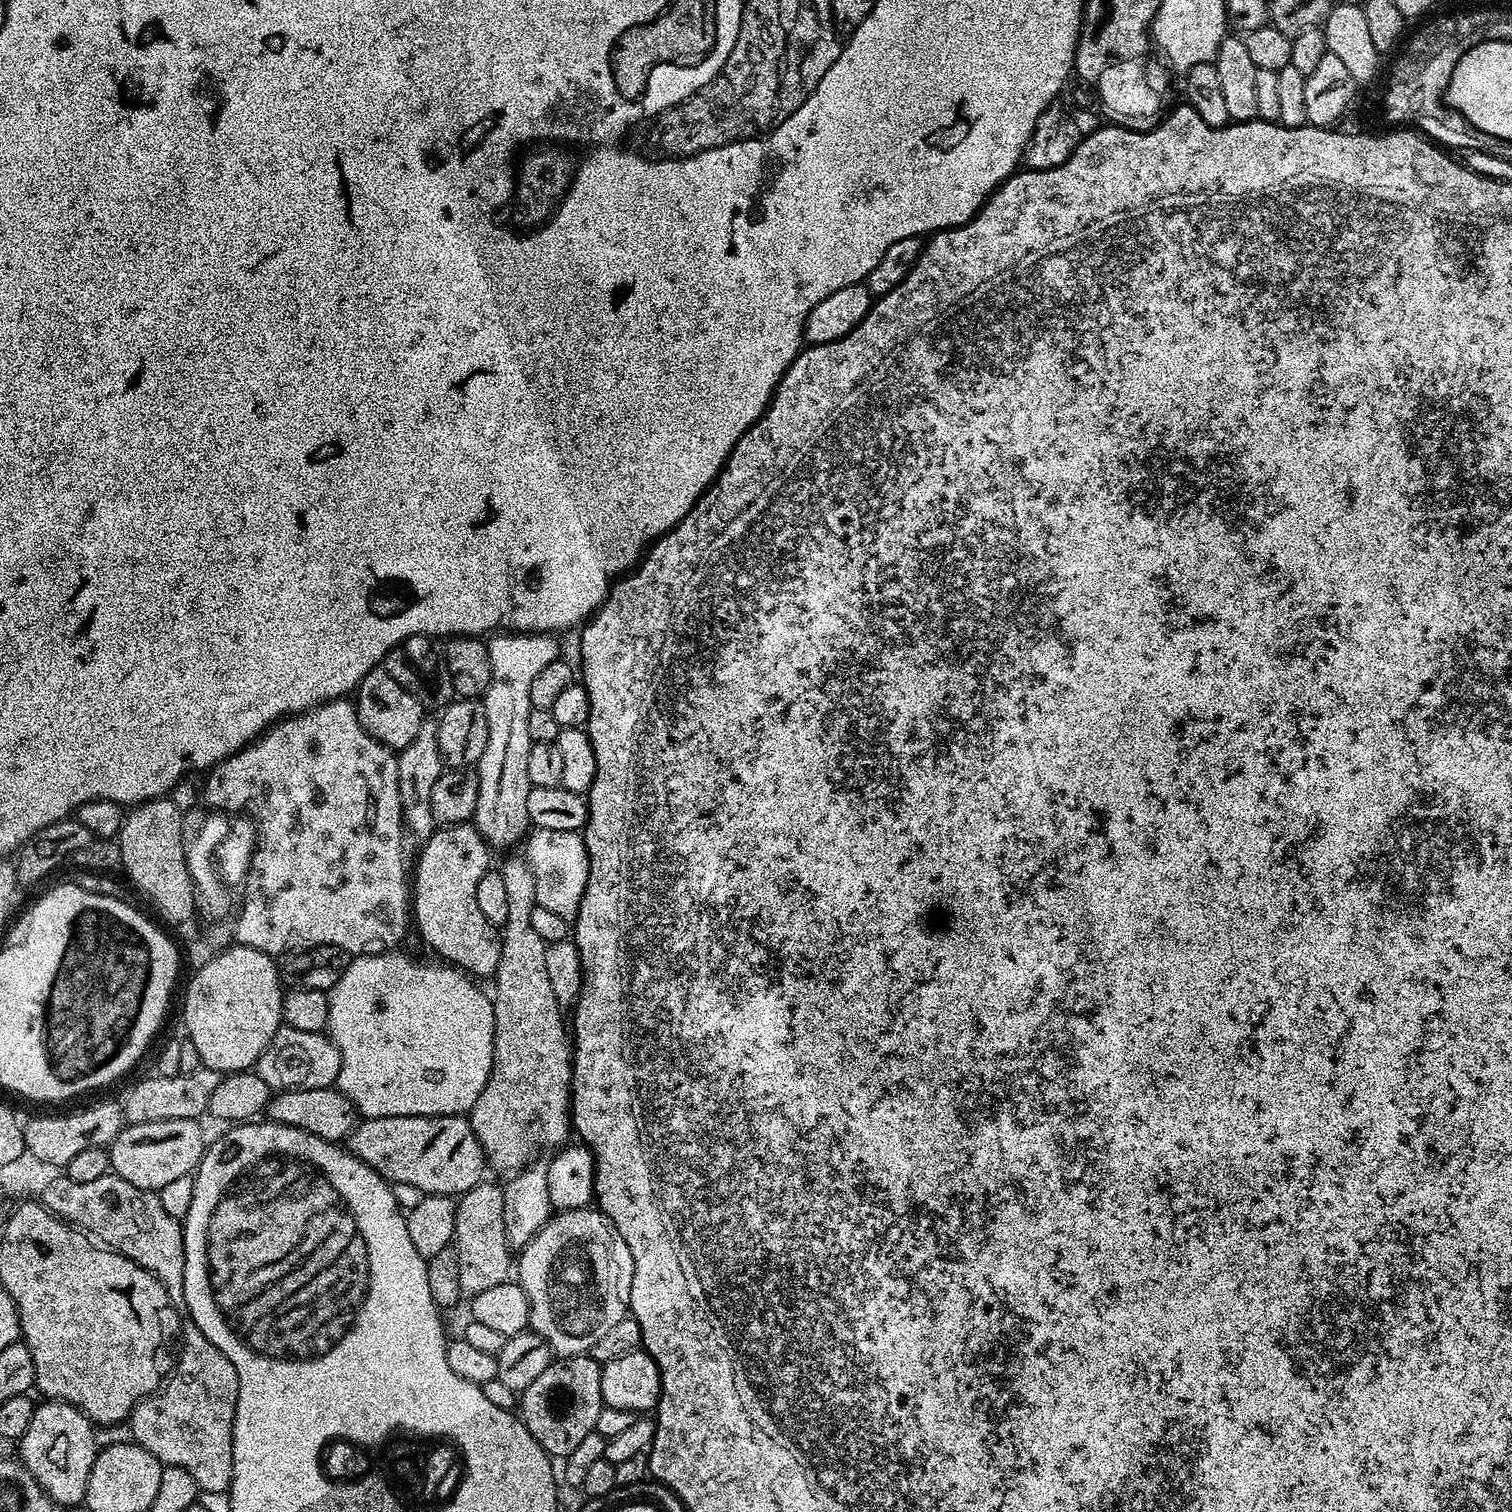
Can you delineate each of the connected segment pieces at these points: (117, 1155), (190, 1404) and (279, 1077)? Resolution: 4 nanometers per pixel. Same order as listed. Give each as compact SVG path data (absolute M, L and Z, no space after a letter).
M163 1120L162 1122L142 1122L141 1124L128 1124L120 1129L115 1140L110 1145L112 1158L111 1171L117 1176L126 1178L130 1186L138 1186L147 1192L159 1193L162 1186L174 1182L178 1178L195 1173L200 1166L200 1159L204 1157L206 1139L201 1125L194 1120Z
M191 1322L185 1323L184 1345L180 1348L180 1357L176 1360L176 1369L172 1377L163 1381L162 1387L155 1394L149 1394L132 1409L130 1425L131 1439L141 1444L154 1458L158 1458L165 1466L178 1466L194 1478L201 1492L227 1492L232 1487L232 1463L234 1462L234 1446L232 1431L234 1430L234 1414L238 1402L238 1370L234 1370L234 1362L198 1330Z
M281 1026L274 1038L266 1046L259 1060L254 1065L254 1071L274 1090L318 1090L331 1088L338 1078L340 1055L336 1045L324 1032L307 1032Z

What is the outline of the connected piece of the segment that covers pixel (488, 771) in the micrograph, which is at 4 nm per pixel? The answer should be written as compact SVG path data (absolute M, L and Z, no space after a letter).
M504 630L493 635L491 639L487 641L487 645L492 677L490 686L484 691L482 697L486 710L488 737L486 738L486 750L482 750L480 763L474 768L478 778L478 796L471 823L478 830L482 839L488 843L489 849L496 850L496 848L508 848L511 844L518 843L517 845L519 845L530 831L526 814L526 794L533 788L530 778L526 778L526 754L530 754L530 746L534 743L528 729L530 710L533 707L530 702L530 682L534 682L535 676L545 666L558 659L561 652L559 646L556 645L557 637L543 632L514 633Z

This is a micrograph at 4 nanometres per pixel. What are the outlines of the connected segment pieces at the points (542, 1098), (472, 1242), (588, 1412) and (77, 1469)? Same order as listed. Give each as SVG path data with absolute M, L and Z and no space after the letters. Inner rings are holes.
M520 854L499 865L498 871L506 886L507 913L506 922L499 929L500 957L494 977L494 1058L490 1078L482 1094L478 1094L478 1102L474 1102L470 1119L474 1134L484 1151L487 1167L491 1171L493 1168L496 1172L515 1174L533 1163L543 1148L559 1149L569 1139L572 1048L566 1039L565 1017L564 1020L560 1017L562 1005L554 998L554 990L550 990L550 977L546 974L548 945L534 931L534 925L530 922L530 910L538 907L534 874L528 861Z
M481 1182L456 1200L456 1235L454 1247L458 1254L458 1286L471 1298L509 1279L508 1267L513 1267L514 1252L506 1238L504 1221L504 1190L498 1183Z
M588 1354L553 1359L552 1364L546 1366L546 1370L542 1370L542 1374L538 1374L538 1378L534 1378L534 1382L530 1382L528 1389L519 1397L520 1419L524 1421L526 1430L530 1430L532 1437L548 1451L549 1456L553 1458L568 1456L570 1450L574 1450L574 1446L579 1446L582 1438L586 1438L586 1434L596 1431L598 1414L606 1407L602 1398L601 1367L602 1365Z
M49 1400L37 1403L30 1430L18 1441L18 1459L34 1474L44 1493L53 1505L83 1505L86 1482L90 1482L90 1466L98 1451L96 1432L91 1420L65 1400Z

